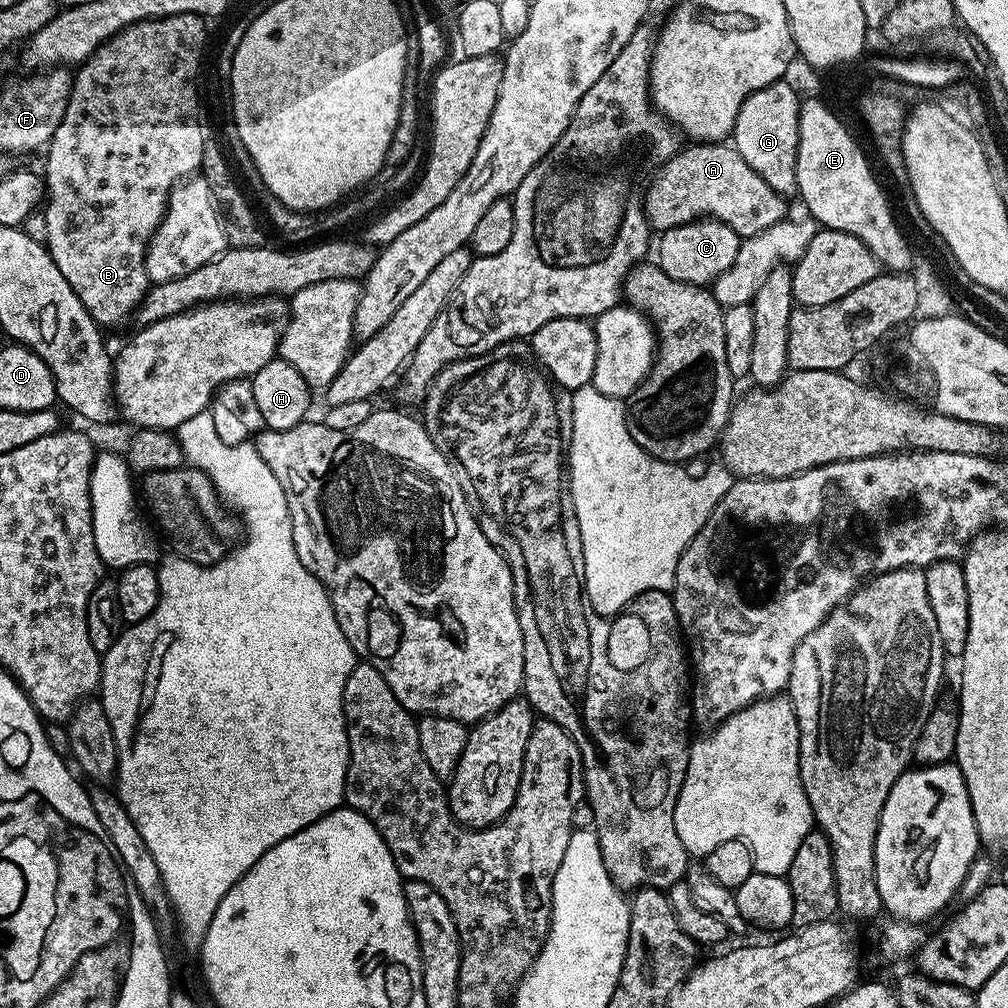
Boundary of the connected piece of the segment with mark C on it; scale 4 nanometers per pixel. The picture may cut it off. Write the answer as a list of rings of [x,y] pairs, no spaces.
[[[701,218],[690,224],[672,228],[659,237],[660,257],[658,263],[663,272],[678,282],[708,286],[716,277],[730,268],[738,258],[741,237],[721,220]]]

